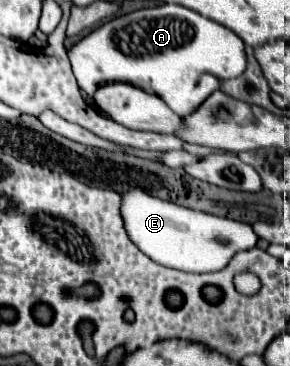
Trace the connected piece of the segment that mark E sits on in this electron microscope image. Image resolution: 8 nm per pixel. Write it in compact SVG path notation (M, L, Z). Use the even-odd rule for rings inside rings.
M130 187L118 193L122 197L120 215L124 219L124 229L130 241L140 247L144 255L164 267L190 273L222 271L238 251L252 249L258 241L248 223L194 211L172 201L152 197L138 187Z

